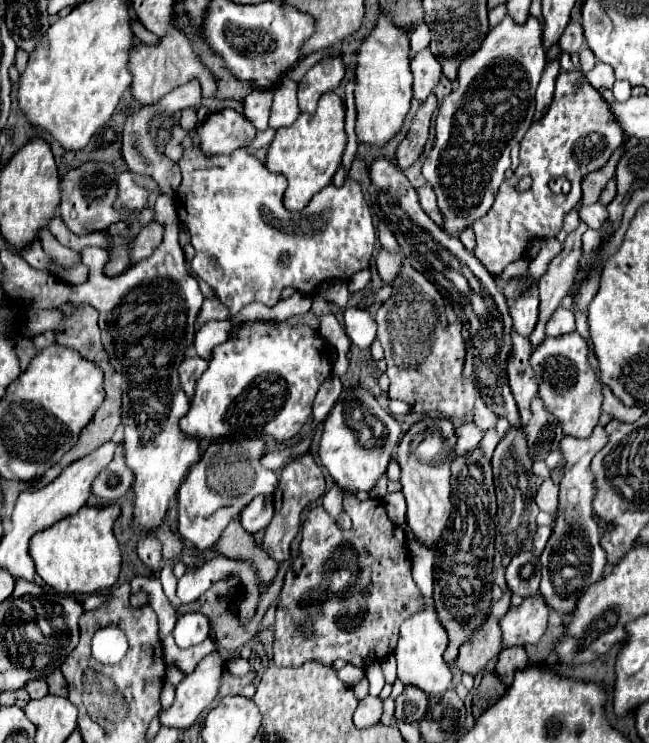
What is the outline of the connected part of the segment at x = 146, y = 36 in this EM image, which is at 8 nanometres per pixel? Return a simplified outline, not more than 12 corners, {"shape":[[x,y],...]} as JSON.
{"shape":[[135,16],[131,25],[136,40],[157,44],[157,35],[146,30]]}

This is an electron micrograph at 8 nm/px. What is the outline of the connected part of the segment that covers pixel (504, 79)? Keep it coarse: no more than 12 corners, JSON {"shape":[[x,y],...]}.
{"shape":[[541,26],[461,62],[423,176],[459,238],[493,206],[535,114]]}

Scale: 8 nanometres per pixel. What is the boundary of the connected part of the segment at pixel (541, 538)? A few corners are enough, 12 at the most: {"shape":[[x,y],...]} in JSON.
{"shape":[[537,526],[533,550],[541,552],[551,534],[551,526]]}

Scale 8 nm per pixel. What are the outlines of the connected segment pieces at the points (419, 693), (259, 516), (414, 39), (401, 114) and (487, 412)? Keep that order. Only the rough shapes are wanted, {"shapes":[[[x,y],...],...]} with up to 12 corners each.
{"shapes":[[[405,686],[395,698],[395,718],[417,724],[429,696]],[[271,496],[255,500],[239,514],[249,534],[267,528],[273,516]],[[419,24],[411,32],[411,52],[429,44],[429,28]],[[383,10],[357,50],[357,138],[381,146],[413,96],[409,34]],[[481,396],[475,400],[473,422],[487,430],[497,422],[497,414],[485,406]]]}

